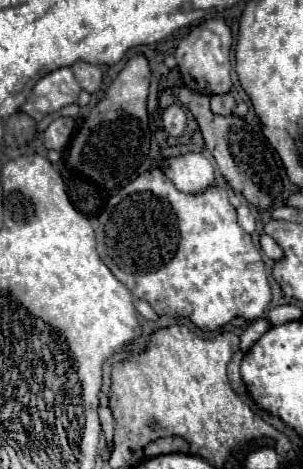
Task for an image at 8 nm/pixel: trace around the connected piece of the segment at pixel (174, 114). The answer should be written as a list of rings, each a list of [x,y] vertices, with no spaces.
[[[171,105],[163,111],[163,127],[167,131],[167,135],[171,137],[181,137],[185,135],[187,129],[187,115],[183,111],[181,105]]]

